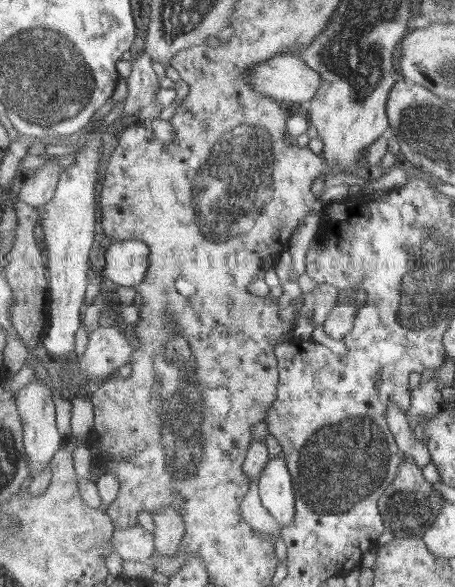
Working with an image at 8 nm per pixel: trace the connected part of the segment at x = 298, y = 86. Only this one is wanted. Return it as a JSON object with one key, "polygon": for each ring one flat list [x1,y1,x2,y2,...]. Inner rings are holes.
{"polygon":[[281,54,269,61,263,61,255,65,245,80,259,92,275,98,275,100,286,101,290,103,299,103,307,107,308,103,317,95,323,83,323,76,317,70,311,68,301,56,295,54]]}

